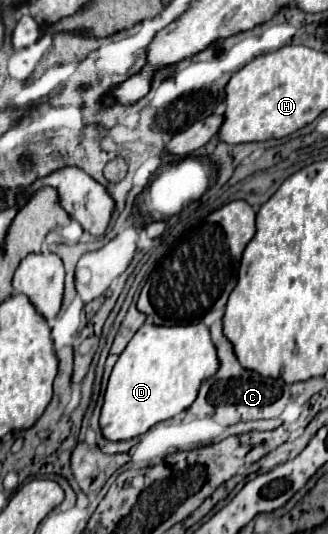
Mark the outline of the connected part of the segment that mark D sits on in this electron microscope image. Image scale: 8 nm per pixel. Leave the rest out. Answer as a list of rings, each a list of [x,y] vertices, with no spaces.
[[[147,317],[144,324],[122,351],[106,387],[100,427],[102,435],[110,441],[134,439],[146,433],[154,423],[170,419],[188,409],[198,397],[200,383],[212,377],[220,367],[216,347],[212,345],[208,327],[204,323],[166,327],[152,325],[153,319]]]

